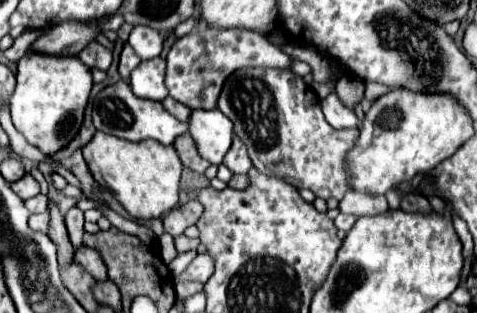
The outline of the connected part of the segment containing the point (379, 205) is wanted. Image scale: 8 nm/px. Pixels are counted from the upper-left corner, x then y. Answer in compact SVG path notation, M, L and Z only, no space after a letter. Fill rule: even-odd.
M348 190L346 196L340 200L340 212L342 214L354 214L354 216L370 216L370 214L382 214L386 212L386 198L382 194L368 196L358 190Z

